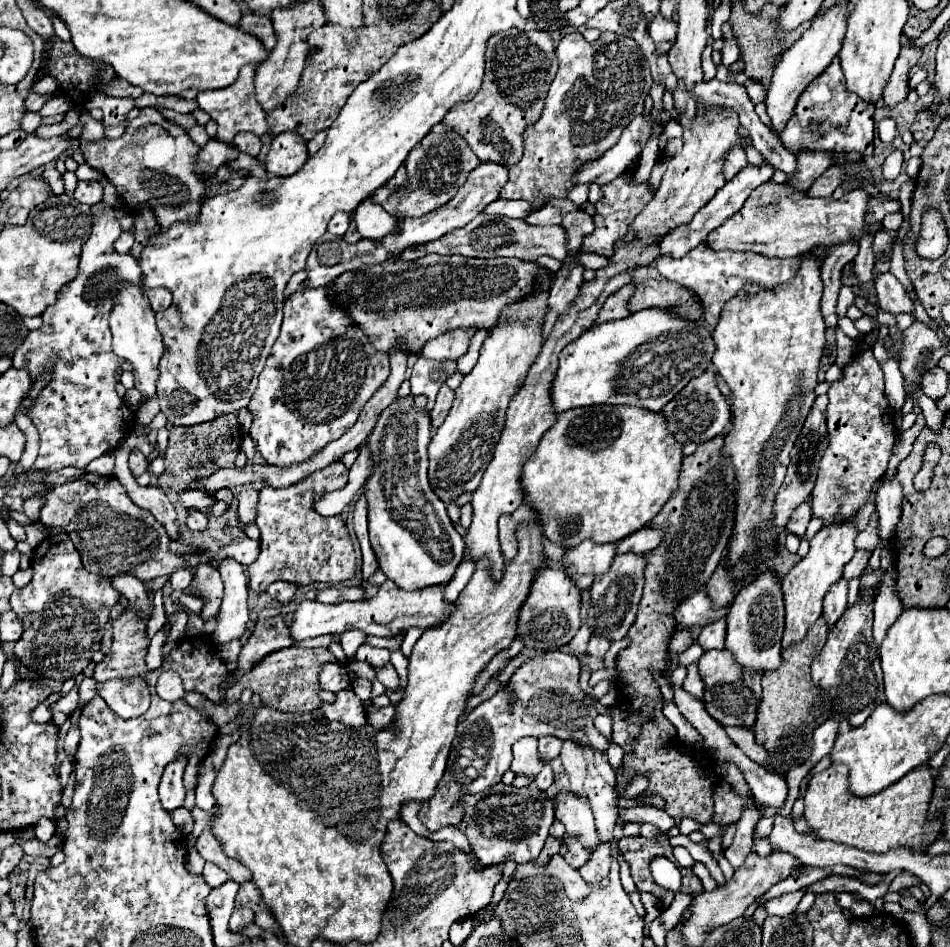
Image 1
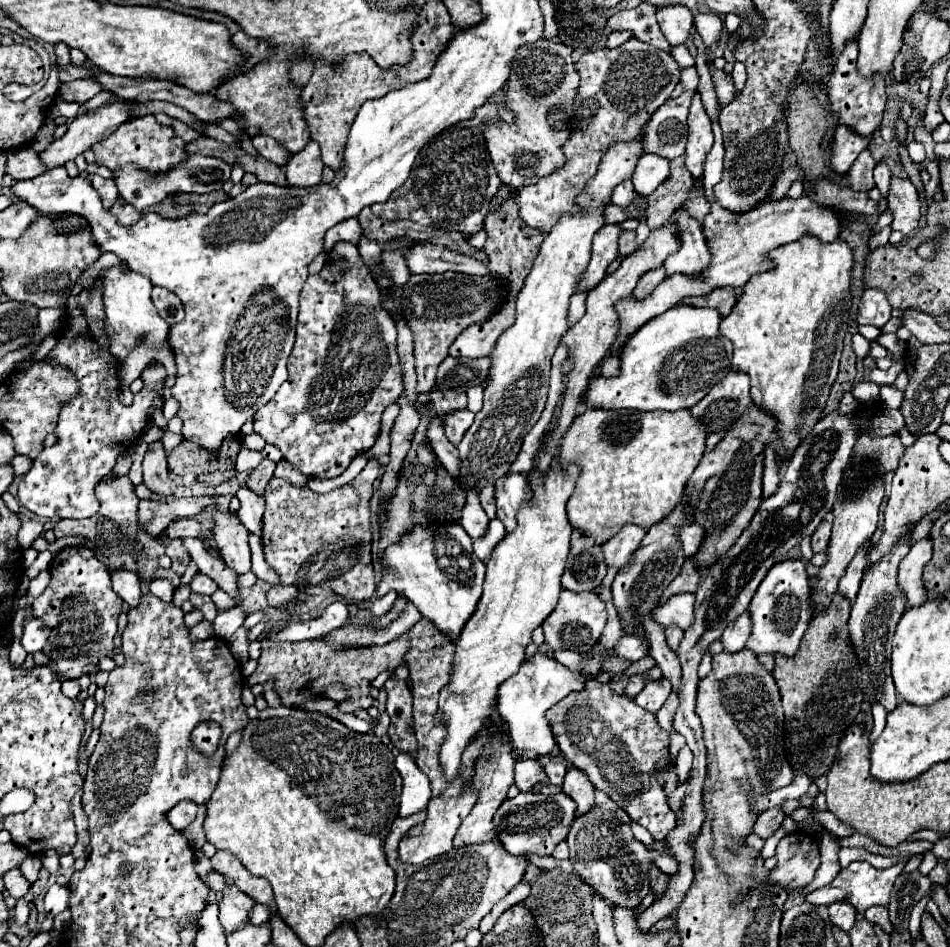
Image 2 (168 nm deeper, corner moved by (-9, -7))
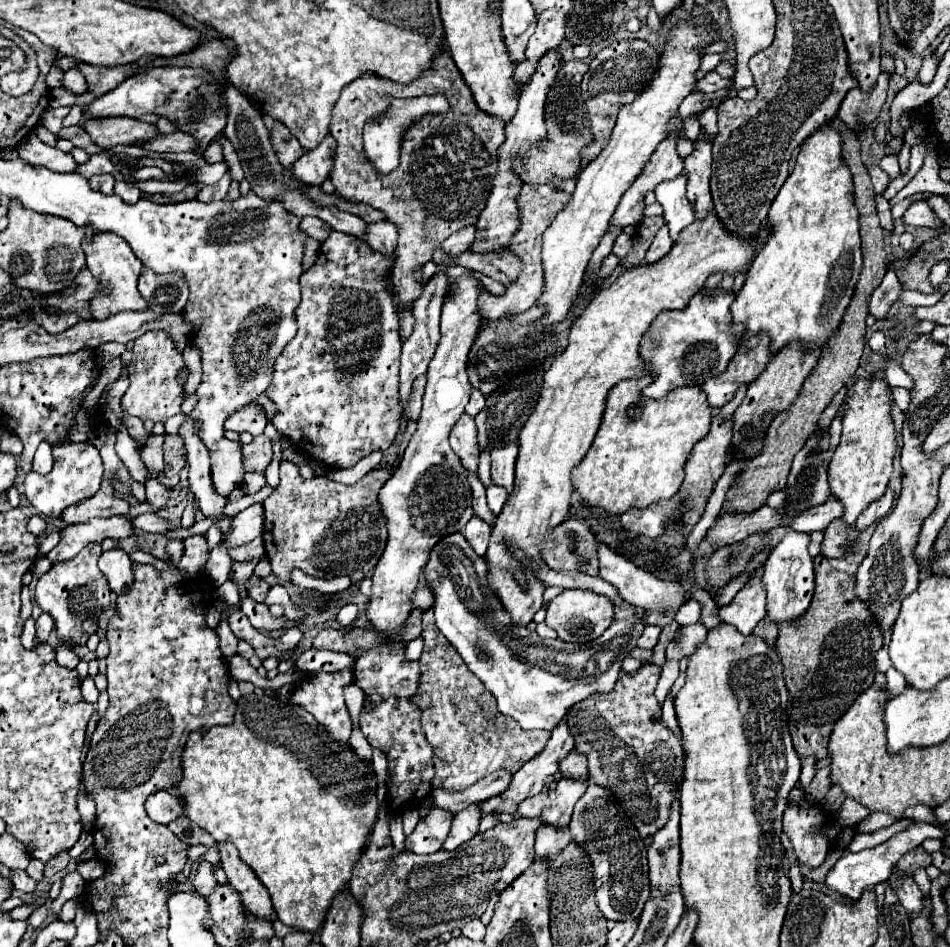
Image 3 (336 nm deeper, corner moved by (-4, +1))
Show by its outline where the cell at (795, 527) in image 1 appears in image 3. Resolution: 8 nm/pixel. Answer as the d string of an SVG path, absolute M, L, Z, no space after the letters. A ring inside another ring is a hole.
M832 520L832 522L828 524L828 528L824 530L822 554L828 556L828 558L838 558L838 556L842 556L844 550L846 550L846 546L850 544L846 532L848 532L848 528L844 526L844 522Z

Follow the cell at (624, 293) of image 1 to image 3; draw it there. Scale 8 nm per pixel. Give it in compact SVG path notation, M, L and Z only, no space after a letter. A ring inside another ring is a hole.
M662 226L662 230L656 234L652 246L648 248L648 252L646 252L646 256L644 256L644 260L640 264L652 264L652 262L664 258L672 250L672 244L674 242L668 238L668 228Z

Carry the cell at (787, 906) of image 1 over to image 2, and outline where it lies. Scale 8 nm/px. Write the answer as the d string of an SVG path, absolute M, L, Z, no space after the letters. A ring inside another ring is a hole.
M903 860L903 862L895 864L895 866L889 866L885 870L877 870L877 868L869 866L869 862L853 862L847 868L843 868L831 884L807 894L807 902L815 904L815 906L821 906L821 904L827 906L827 904L833 904L833 902L849 902L849 904L855 906L857 912L865 912L867 908L871 908L875 904L887 906L893 882L903 872L905 864L907 864L907 860Z

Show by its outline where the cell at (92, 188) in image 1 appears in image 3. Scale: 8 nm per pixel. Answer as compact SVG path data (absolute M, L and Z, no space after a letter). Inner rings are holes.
M96 174L92 176L90 180L90 186L102 194L112 194L112 188L114 188L114 178L112 174Z

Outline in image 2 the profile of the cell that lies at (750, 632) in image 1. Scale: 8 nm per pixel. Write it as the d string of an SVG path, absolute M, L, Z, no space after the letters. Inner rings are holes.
M789 558L773 566L773 570L769 570L769 574L761 582L749 604L749 612L753 618L753 632L747 640L747 648L757 654L765 652L765 654L793 656L813 618L813 606L809 594L811 586L803 560Z

